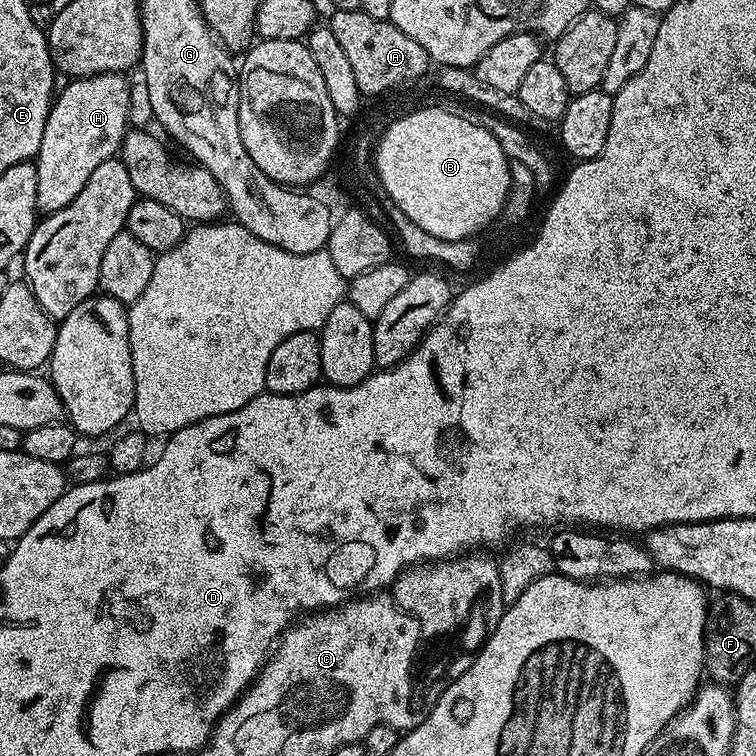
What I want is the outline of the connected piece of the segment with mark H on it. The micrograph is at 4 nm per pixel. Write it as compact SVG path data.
M119 72L81 76L69 79L68 85L55 93L46 130L42 130L40 153L34 158L38 170L36 206L41 213L70 206L94 169L119 153L120 143L130 128L128 107L132 104L132 92L128 89L128 78Z

